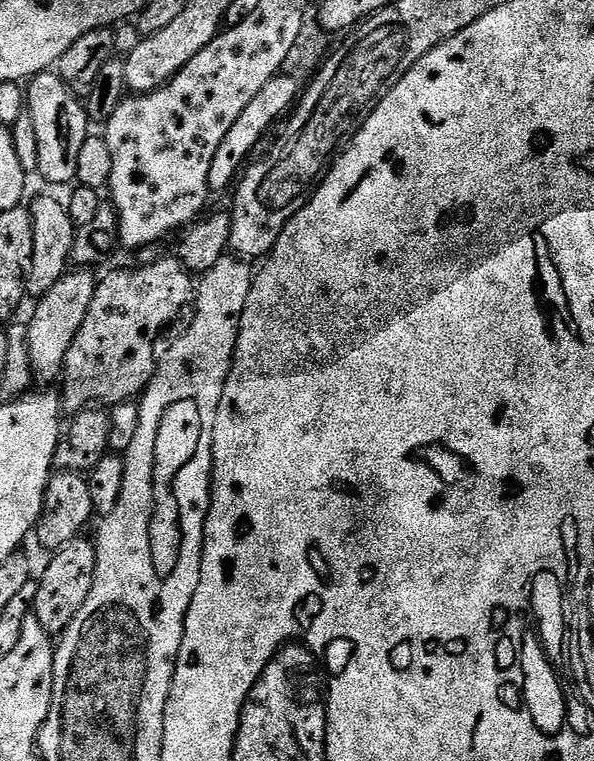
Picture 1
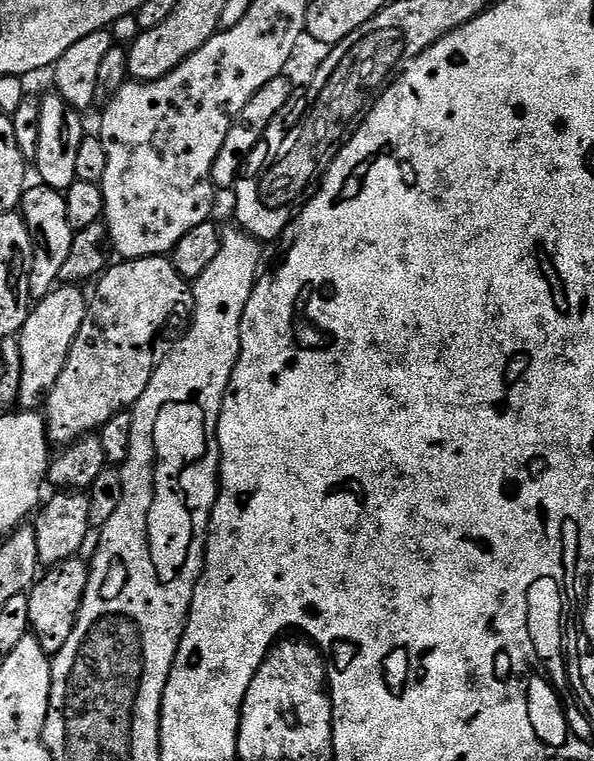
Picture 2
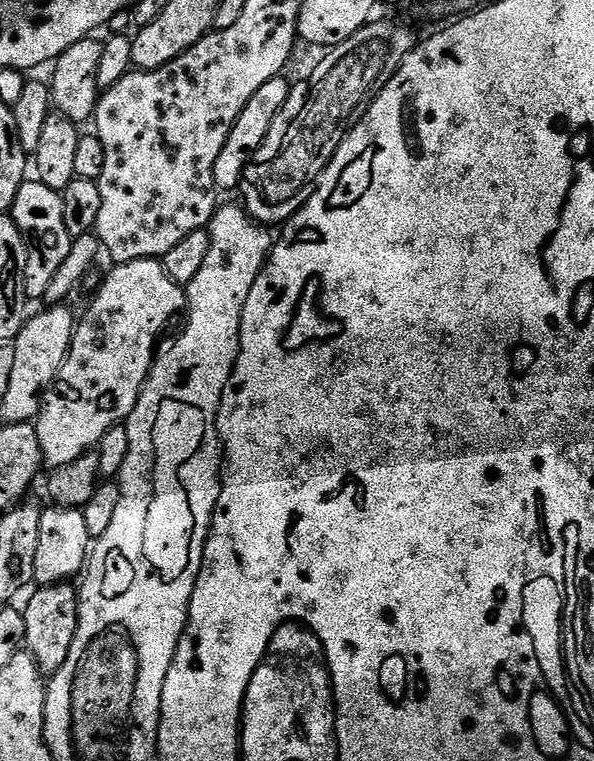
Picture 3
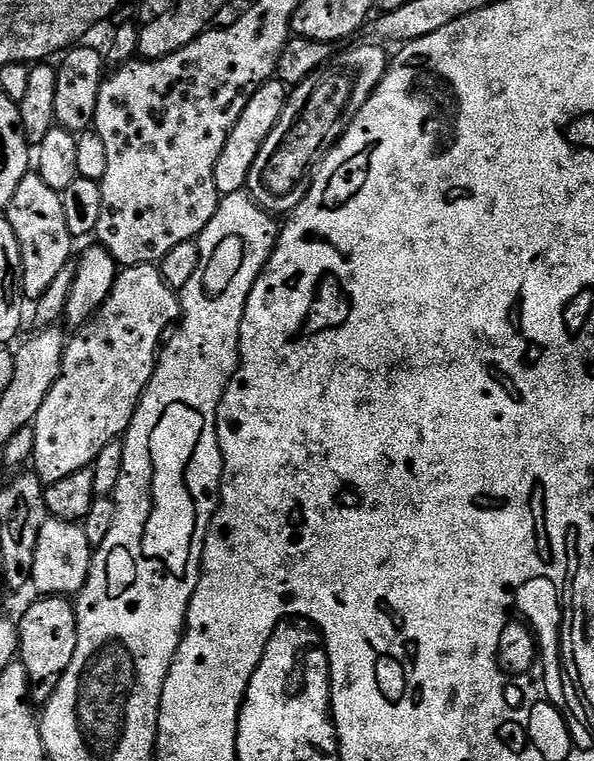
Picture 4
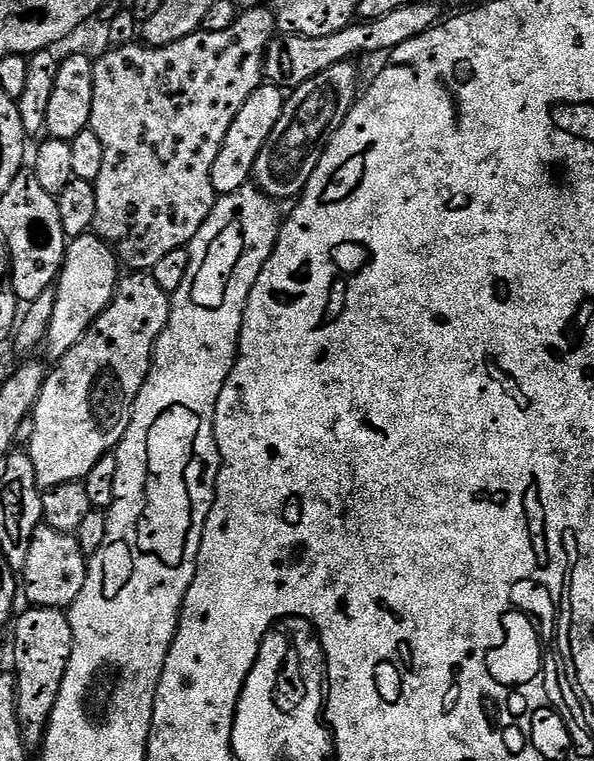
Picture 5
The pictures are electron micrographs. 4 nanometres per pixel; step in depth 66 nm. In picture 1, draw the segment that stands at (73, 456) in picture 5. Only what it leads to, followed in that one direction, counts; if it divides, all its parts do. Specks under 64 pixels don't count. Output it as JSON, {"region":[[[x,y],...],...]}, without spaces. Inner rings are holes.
{"region":[[[172,258],[172,260],[156,260],[153,264],[144,264],[141,268],[128,268],[125,272],[112,272],[105,280],[101,279],[94,290],[94,298],[90,302],[90,310],[86,310],[86,318],[82,322],[82,326],[78,330],[78,334],[74,338],[70,350],[66,354],[66,362],[64,363],[64,371],[62,373],[62,385],[64,384],[65,386],[64,392],[62,391],[63,407],[65,409],[76,408],[74,410],[84,410],[89,406],[111,406],[121,404],[124,400],[136,400],[143,393],[144,389],[148,387],[148,384],[156,374],[158,367],[156,339],[159,338],[160,331],[167,324],[174,323],[183,314],[184,308],[191,309],[195,305],[197,291],[198,284],[194,276],[176,258]]]}

